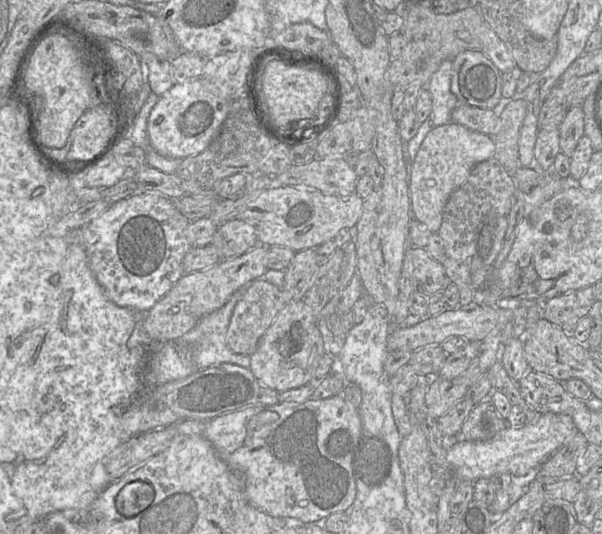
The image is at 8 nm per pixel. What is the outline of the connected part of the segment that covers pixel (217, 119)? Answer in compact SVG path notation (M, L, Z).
M202 77L176 82L159 96L150 112L147 133L151 146L159 154L176 159L201 153L219 132L229 112L231 100Z

